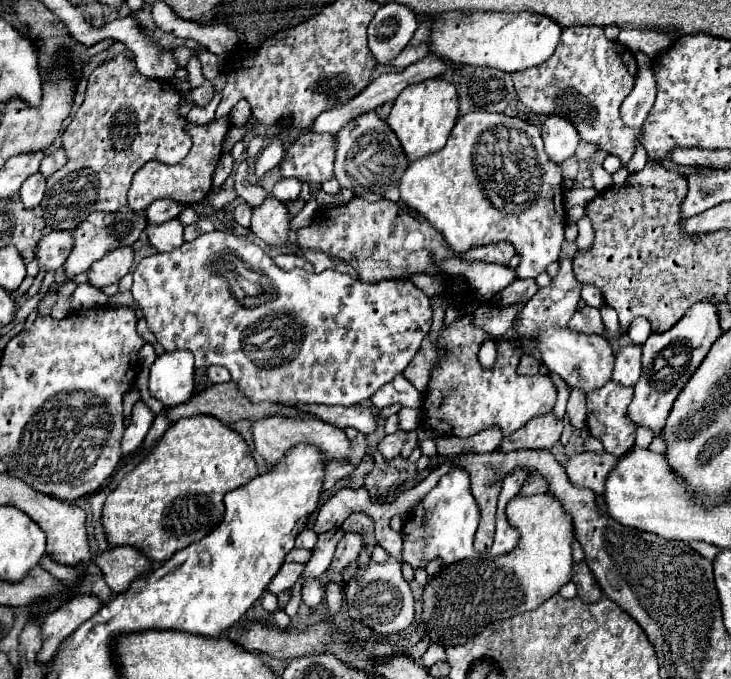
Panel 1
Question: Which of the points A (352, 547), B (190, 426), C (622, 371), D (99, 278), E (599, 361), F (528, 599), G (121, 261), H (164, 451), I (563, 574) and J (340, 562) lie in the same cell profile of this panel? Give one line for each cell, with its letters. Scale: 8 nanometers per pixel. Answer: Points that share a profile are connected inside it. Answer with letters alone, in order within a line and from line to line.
A J
B H
C
D G
E
F I

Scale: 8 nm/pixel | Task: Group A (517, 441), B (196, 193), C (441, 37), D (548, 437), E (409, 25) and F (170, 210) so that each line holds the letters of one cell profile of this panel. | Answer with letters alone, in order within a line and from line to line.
A D
B
C
E
F

